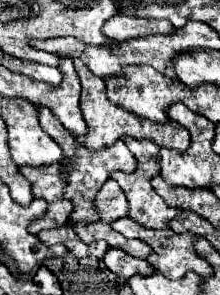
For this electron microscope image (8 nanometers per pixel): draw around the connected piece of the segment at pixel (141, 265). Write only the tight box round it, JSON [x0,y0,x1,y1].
[103,249,155,279]

